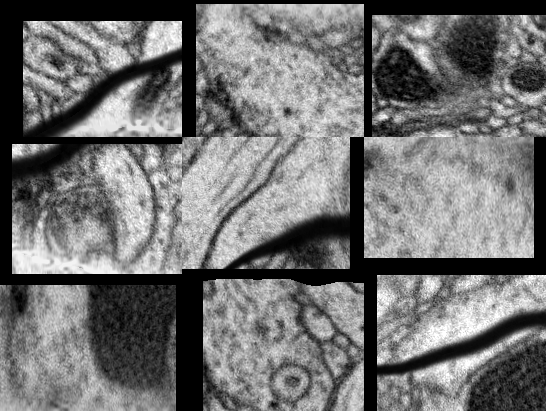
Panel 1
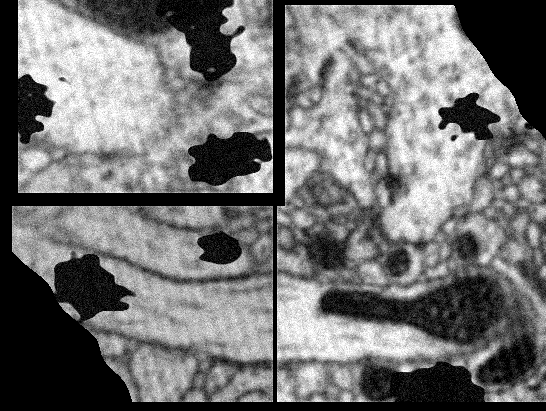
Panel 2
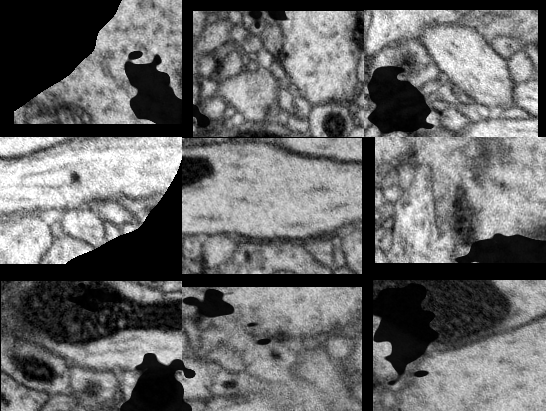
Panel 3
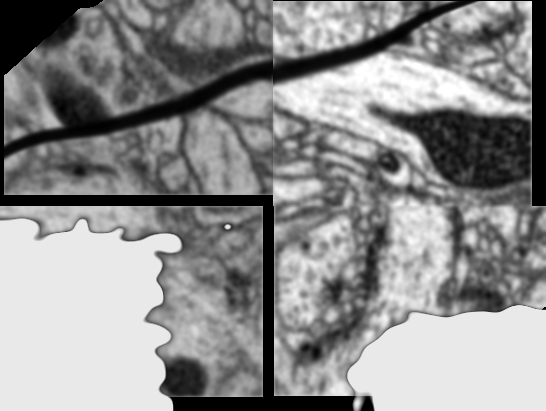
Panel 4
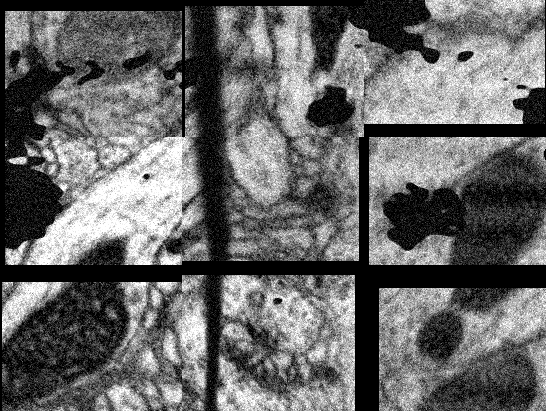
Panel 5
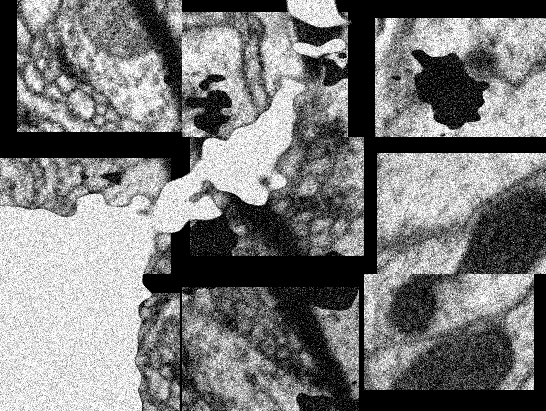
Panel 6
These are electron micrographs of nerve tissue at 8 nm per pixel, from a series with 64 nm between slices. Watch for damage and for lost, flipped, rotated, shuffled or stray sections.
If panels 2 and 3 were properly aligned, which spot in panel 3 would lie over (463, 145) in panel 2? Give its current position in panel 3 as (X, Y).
(111, 111)

